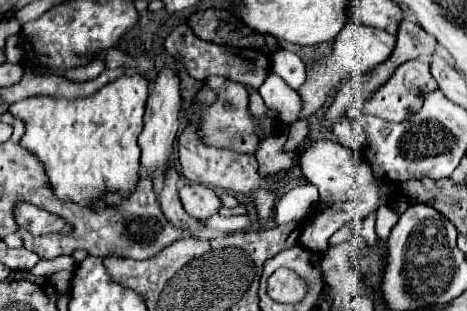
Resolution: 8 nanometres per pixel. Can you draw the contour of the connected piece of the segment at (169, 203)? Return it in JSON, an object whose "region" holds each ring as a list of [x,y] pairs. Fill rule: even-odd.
{"region":[[[170,164],[170,168],[166,168],[166,172],[164,172],[164,184],[162,184],[162,190],[158,194],[160,208],[162,208],[164,216],[172,224],[176,224],[178,228],[182,228],[182,230],[194,230],[194,228],[198,228],[198,220],[192,220],[184,212],[184,208],[182,208],[182,204],[178,200],[178,186],[176,186],[176,182],[178,182],[178,172]]]}

